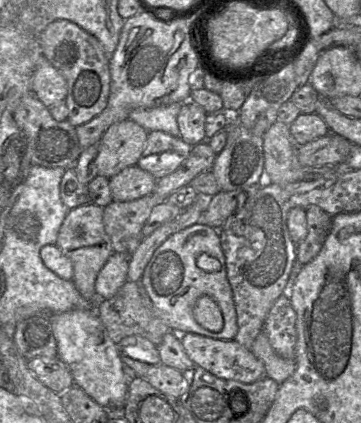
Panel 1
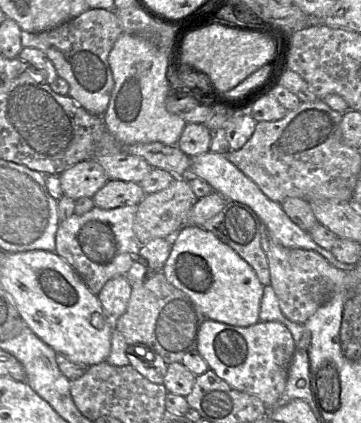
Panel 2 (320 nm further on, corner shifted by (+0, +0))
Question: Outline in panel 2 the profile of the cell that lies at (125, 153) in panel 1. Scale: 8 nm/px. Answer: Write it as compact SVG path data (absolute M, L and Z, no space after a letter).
M93 159L81 161L60 174L63 195L75 201L92 198L108 180L103 168Z

